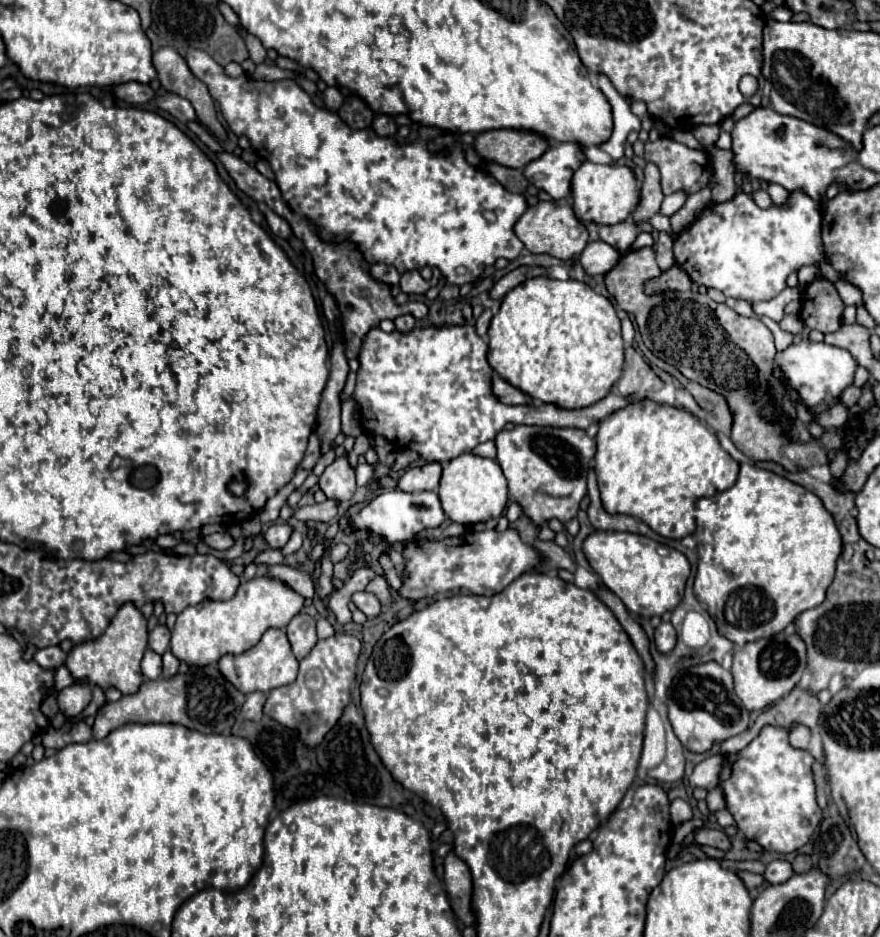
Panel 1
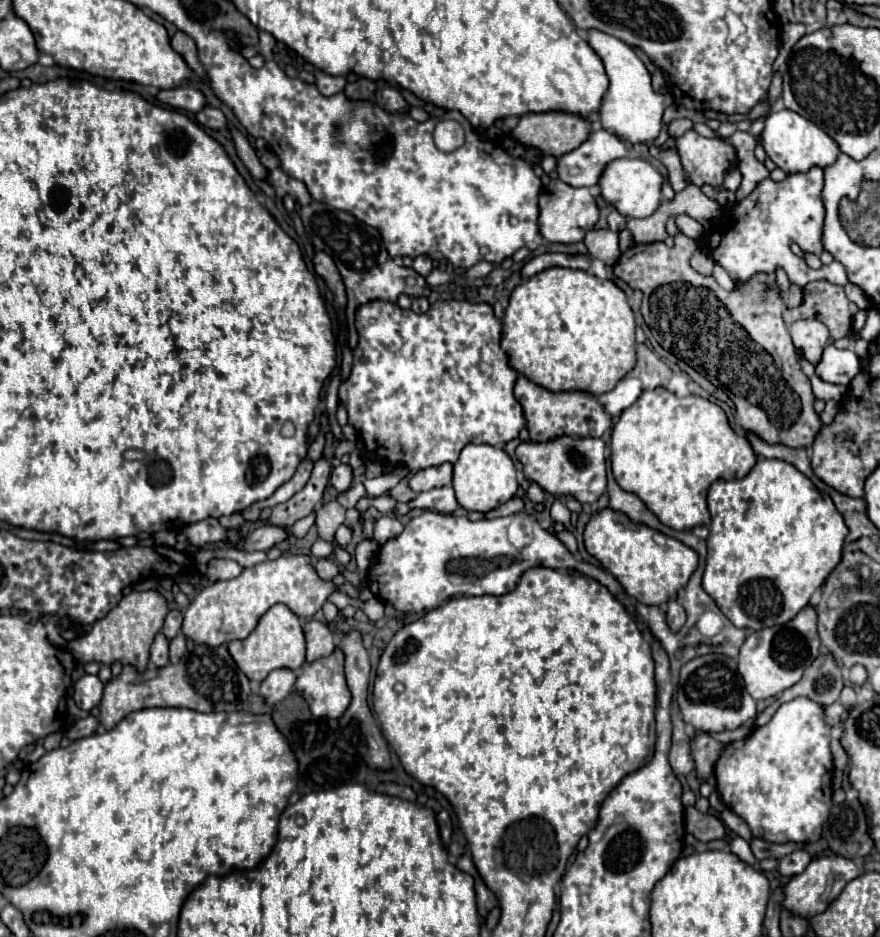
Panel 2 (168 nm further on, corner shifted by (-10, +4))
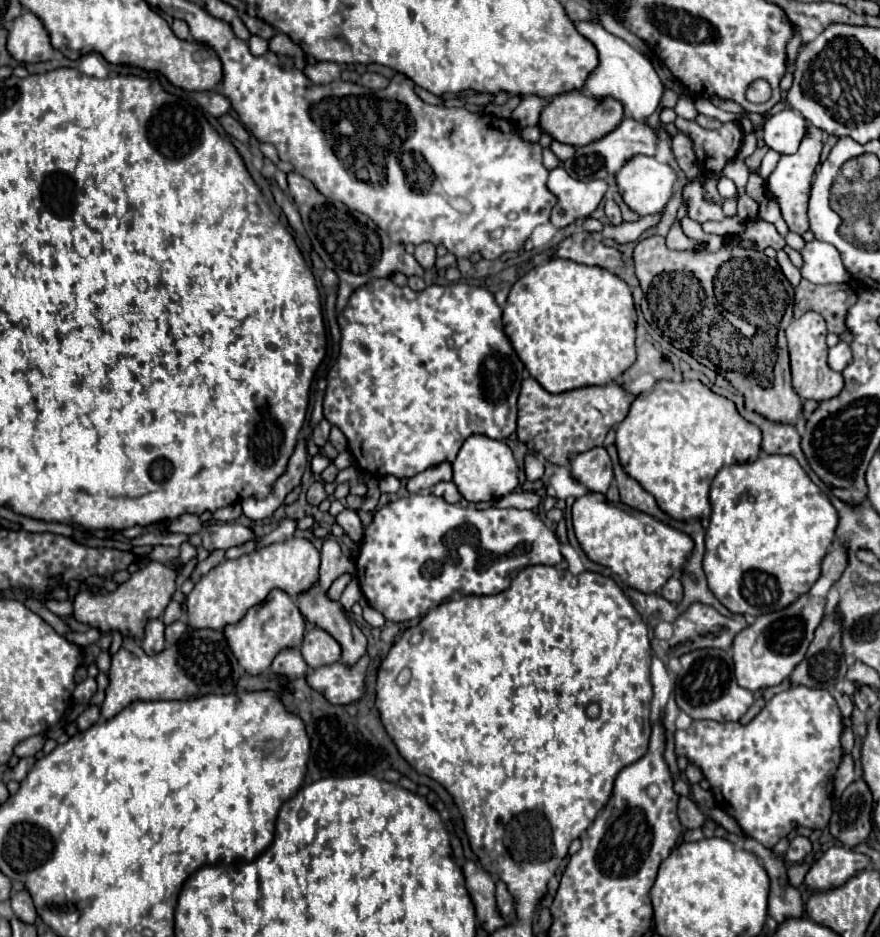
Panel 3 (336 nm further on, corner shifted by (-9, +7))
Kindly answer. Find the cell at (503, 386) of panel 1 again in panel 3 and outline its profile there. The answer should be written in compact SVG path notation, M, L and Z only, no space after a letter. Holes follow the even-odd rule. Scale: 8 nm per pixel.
M527 378L523 380L519 392L517 436L527 448L535 448L531 452L537 452L553 464L567 466L569 454L579 454L589 448L601 446L609 428L613 428L627 416L631 402L633 398L627 396L627 392L615 382L551 394L537 380Z

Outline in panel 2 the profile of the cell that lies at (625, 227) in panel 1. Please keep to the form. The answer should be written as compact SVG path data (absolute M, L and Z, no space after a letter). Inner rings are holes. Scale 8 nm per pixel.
M612 209L610 215L608 215L608 227L610 227L614 233L618 233L620 229L624 229L624 227L626 227L624 215L620 215L616 209Z

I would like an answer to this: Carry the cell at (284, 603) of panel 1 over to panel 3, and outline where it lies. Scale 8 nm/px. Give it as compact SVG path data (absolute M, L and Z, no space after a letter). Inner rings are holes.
M289 538L279 544L271 544L257 552L245 554L237 560L225 560L205 574L191 594L185 598L187 624L195 630L223 630L229 624L239 624L249 608L261 604L271 590L279 588L289 596L299 596L315 588L319 578L319 552L305 538Z

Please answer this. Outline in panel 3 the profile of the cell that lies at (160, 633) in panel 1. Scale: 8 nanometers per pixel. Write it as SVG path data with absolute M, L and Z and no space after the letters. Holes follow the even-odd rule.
M171 600L171 604L167 606L167 610L165 610L165 614L163 614L163 622L165 622L165 624L173 624L173 622L177 622L181 616L183 616L181 604L175 602L175 600Z

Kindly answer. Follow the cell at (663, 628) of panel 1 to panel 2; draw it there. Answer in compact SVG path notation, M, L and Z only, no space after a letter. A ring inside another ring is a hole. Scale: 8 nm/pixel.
M670 599L666 605L668 605L668 609L666 609L668 625L670 625L672 631L678 631L684 625L684 621L686 621L686 611L676 599Z

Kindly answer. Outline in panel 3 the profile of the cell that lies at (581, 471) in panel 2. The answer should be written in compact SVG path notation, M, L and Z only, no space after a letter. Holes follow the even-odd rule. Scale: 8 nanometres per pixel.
M597 446L587 452L571 456L569 458L569 472L589 492L605 494L611 480L613 480L611 458L603 446Z

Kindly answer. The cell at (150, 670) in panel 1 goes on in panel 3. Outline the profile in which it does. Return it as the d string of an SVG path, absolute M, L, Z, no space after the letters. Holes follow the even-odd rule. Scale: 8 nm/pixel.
M149 620L145 628L145 640L141 642L145 654L155 656L165 648L165 624L161 620Z

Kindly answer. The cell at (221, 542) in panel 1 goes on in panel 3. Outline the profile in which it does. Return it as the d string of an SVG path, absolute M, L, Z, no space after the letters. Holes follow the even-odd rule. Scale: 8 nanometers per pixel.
M185 514L185 516L179 516L177 520L171 522L169 526L171 532L181 532L181 534L187 534L187 536L193 536L193 534L201 534L203 532L203 524L199 520L199 516L193 516L193 514Z

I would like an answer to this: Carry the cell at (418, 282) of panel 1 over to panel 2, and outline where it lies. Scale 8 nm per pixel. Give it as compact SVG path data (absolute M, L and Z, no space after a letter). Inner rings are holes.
M418 255L418 257L414 259L414 265L412 265L412 267L414 267L416 273L420 273L420 275L426 277L426 275L432 271L432 259L430 259L428 255Z

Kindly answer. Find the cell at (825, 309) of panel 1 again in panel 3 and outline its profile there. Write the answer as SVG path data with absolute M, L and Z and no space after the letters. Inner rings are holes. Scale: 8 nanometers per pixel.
M801 282L797 288L795 288L795 318L799 318L801 314L813 310L813 312L819 312L825 322L827 322L827 330L829 332L835 332L835 334L849 334L847 330L847 312L849 308L857 302L857 292L849 286L849 284L827 284L827 286L817 286L817 284L811 284L811 282Z

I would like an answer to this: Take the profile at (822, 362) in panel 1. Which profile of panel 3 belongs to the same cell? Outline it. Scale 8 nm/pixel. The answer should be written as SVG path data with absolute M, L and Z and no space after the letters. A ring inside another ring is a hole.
M839 342L837 346L829 348L829 366L831 366L835 372L843 372L845 366L847 366L851 360L853 360L853 356L851 356L849 344Z

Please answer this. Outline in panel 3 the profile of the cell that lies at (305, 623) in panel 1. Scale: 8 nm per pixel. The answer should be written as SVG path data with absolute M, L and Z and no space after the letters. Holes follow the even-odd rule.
M313 628L305 634L305 640L301 644L303 660L309 664L309 668L319 668L323 664L333 664L341 660L341 646L333 636L329 636L321 628Z

